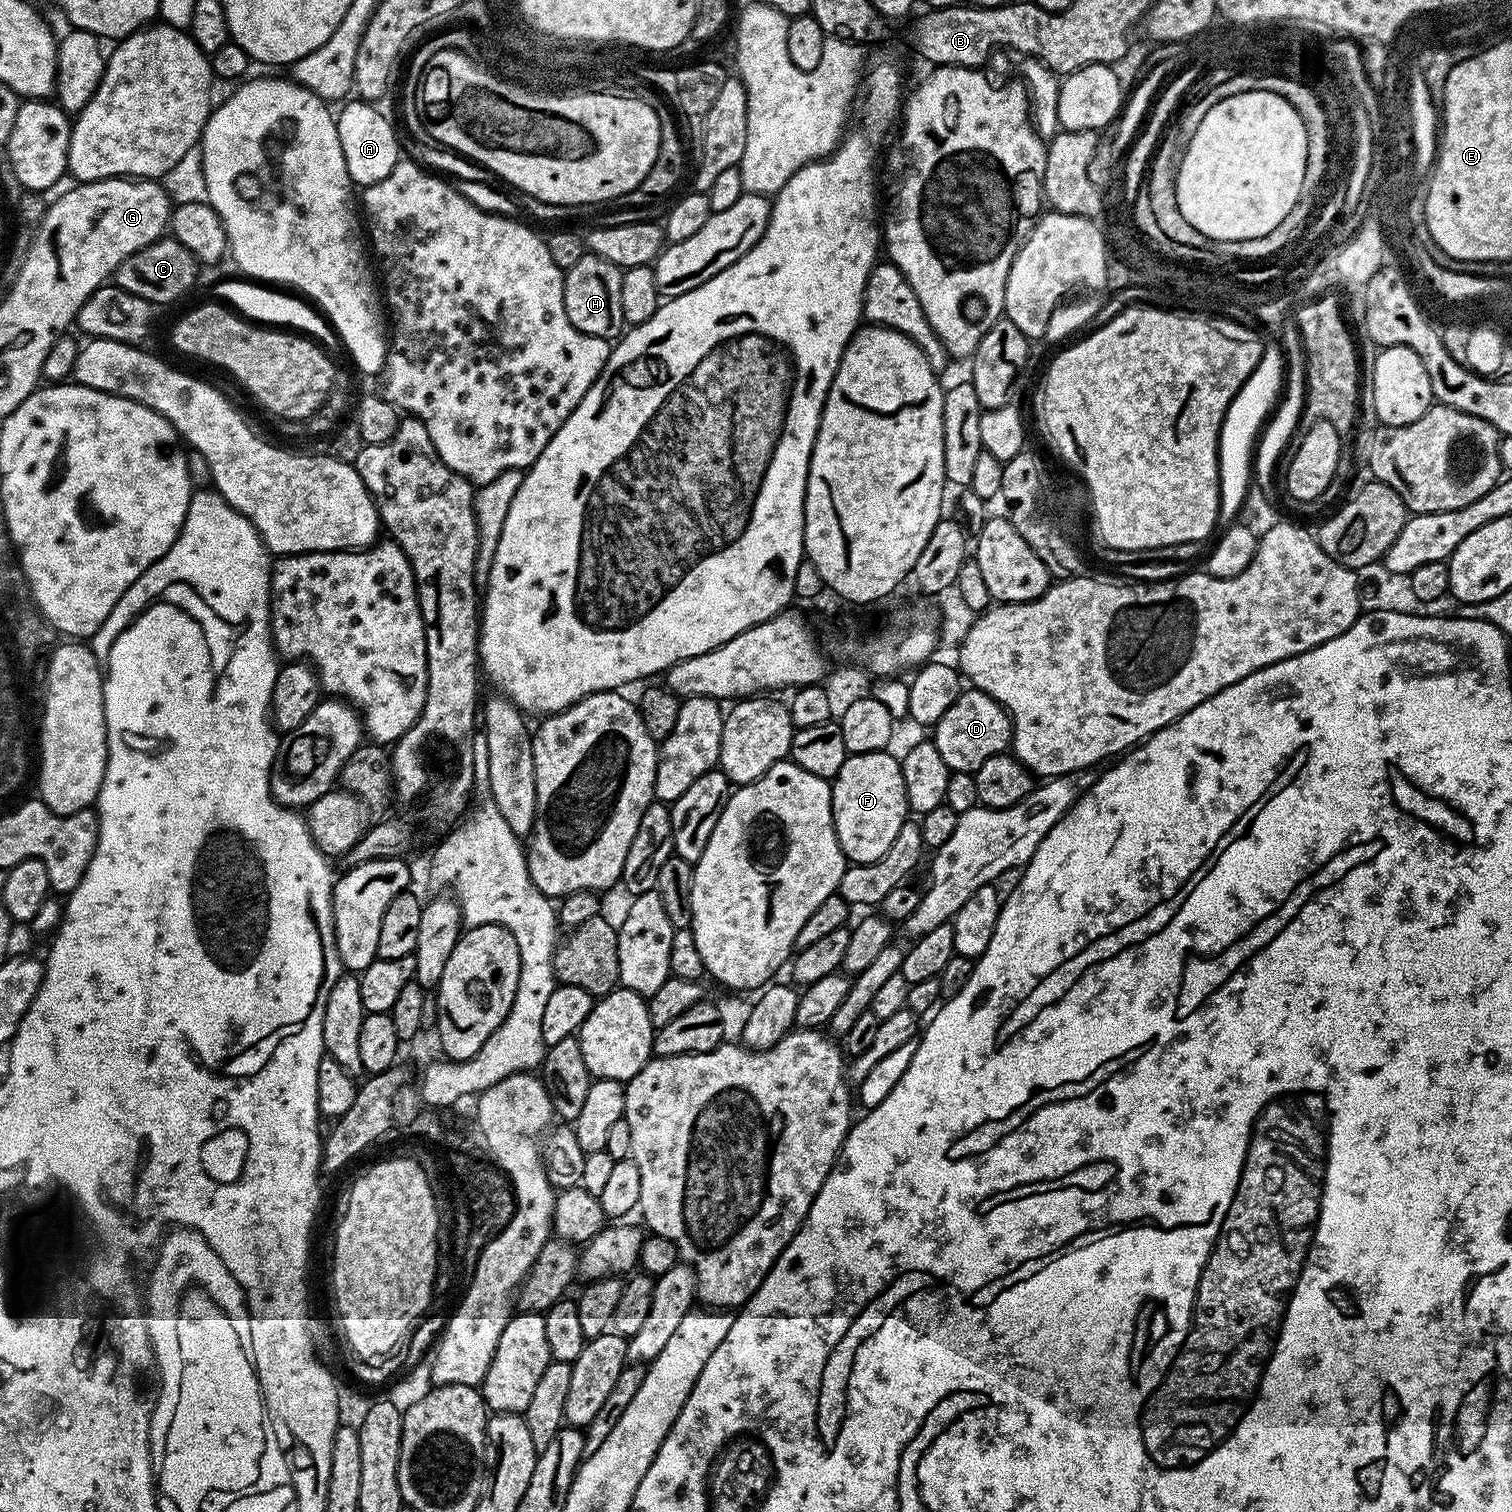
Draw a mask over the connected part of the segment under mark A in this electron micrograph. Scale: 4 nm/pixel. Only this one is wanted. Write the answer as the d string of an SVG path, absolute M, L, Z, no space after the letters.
M352 98L344 106L336 116L336 129L338 142L342 142L342 154L346 158L348 176L356 186L382 182L382 178L392 173L402 156L400 144L396 141L396 132L392 129L391 122L376 109L379 107L375 103Z

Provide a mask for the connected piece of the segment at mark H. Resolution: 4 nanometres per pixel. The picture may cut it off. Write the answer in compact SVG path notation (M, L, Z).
M584 255L564 273L564 301L566 318L579 332L597 336L609 342L615 341L625 331L622 314L622 269L601 256Z

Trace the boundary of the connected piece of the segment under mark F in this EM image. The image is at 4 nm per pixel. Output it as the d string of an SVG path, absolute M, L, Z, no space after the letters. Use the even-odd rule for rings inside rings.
M891 751L867 752L849 755L842 770L831 781L832 817L836 837L845 857L854 864L869 864L886 850L890 842L898 838L904 821L909 819L910 809L906 798L906 782L902 778L900 760L891 756Z

